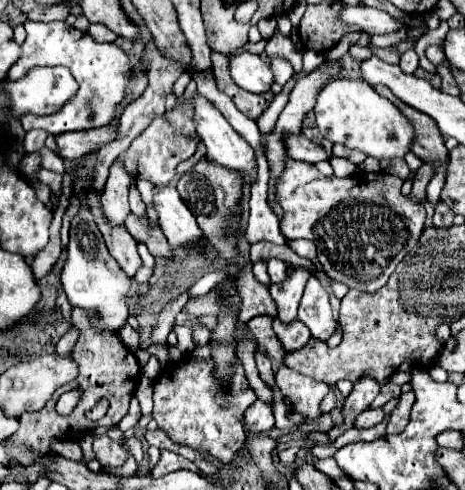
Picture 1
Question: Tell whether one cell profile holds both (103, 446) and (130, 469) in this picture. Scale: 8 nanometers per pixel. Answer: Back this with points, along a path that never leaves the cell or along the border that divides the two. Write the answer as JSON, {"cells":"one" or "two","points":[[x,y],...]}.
{"cells":"two","points":[[102,466],[111,468],[122,467],[130,454]]}

